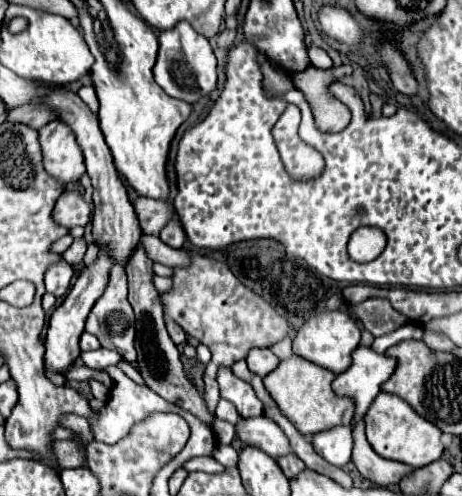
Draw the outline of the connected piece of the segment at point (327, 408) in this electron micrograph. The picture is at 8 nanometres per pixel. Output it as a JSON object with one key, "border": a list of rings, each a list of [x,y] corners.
{"border":[[[292,354],[264,378],[264,384],[272,394],[272,398],[276,400],[278,408],[288,416],[290,422],[294,422],[298,432],[304,436],[312,436],[316,432],[322,432],[324,428],[332,428],[338,424],[348,426],[354,418],[356,402],[348,396],[338,396],[332,390],[330,384],[334,378],[336,374],[332,374],[328,368],[316,366],[314,362]]]}

